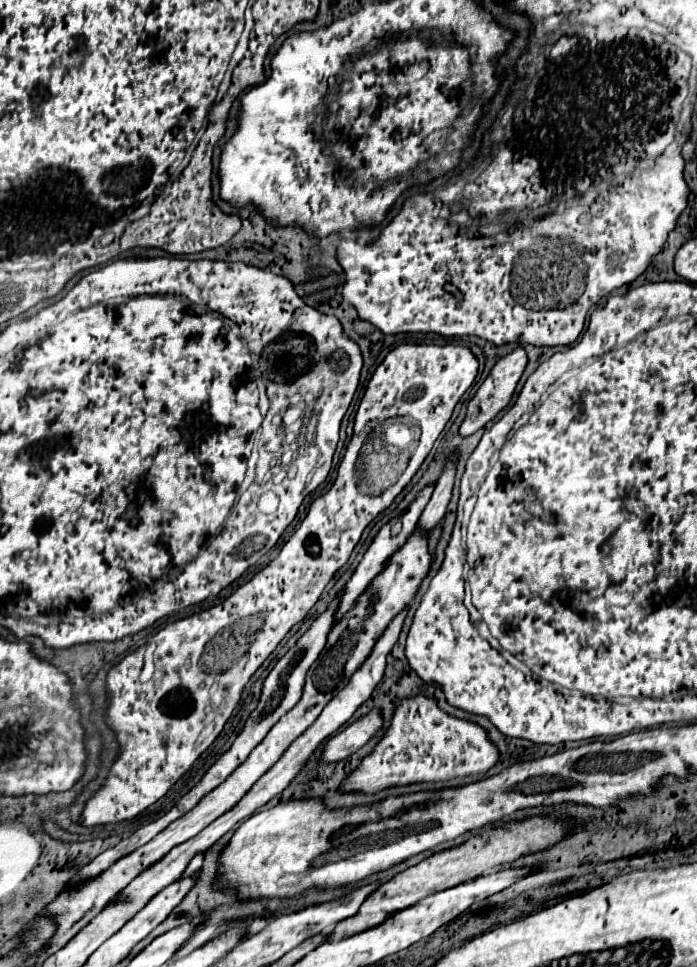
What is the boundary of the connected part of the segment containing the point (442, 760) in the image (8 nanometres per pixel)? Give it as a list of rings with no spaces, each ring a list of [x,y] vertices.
[[[419,693],[399,701],[393,711],[391,725],[385,731],[385,737],[377,743],[373,753],[369,753],[359,763],[359,767],[347,773],[339,791],[377,795],[389,787],[445,783],[457,777],[483,775],[497,763],[497,745],[489,739],[489,733],[481,725],[445,713],[435,699],[423,697]]]

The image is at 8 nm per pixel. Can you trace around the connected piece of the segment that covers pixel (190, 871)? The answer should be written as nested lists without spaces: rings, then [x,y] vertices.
[[[198,853],[189,861],[189,865],[187,865],[187,869],[183,871],[183,875],[181,875],[181,879],[185,879],[185,877],[193,877],[199,869],[201,869],[204,862],[204,854]]]

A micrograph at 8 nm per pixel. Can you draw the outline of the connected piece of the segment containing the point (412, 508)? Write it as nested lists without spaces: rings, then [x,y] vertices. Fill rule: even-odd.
[[[427,485],[427,487],[423,487],[419,493],[417,493],[417,497],[413,499],[413,503],[407,507],[407,511],[405,513],[401,513],[399,517],[393,517],[391,521],[387,521],[381,529],[379,529],[379,533],[373,537],[373,541],[371,541],[371,545],[367,547],[367,551],[365,551],[365,555],[363,555],[363,559],[361,559],[361,563],[357,565],[357,569],[355,569],[355,573],[353,573],[353,577],[349,579],[349,583],[347,583],[347,589],[345,589],[345,595],[343,595],[343,599],[341,599],[341,607],[339,607],[339,613],[337,613],[337,619],[341,619],[341,615],[353,605],[353,601],[355,601],[355,597],[379,575],[379,571],[385,567],[385,563],[387,563],[387,559],[391,557],[391,553],[393,551],[397,551],[403,543],[405,543],[405,539],[409,537],[409,533],[413,531],[413,527],[415,527],[415,523],[417,523],[417,519],[419,519],[419,515],[423,513],[423,509],[425,509],[425,505],[427,505],[427,501],[431,499],[431,493],[433,493],[433,485]]]

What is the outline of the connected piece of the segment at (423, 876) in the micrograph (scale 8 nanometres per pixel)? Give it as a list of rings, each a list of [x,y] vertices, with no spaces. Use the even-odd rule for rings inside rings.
[[[533,817],[533,819],[527,819],[523,823],[509,823],[505,827],[491,829],[491,831],[487,831],[483,835],[475,835],[475,837],[471,837],[469,841],[465,841],[459,847],[433,853],[429,859],[423,859],[421,863],[397,873],[395,877],[391,877],[383,885],[379,885],[371,893],[371,897],[367,897],[363,901],[363,905],[359,907],[359,911],[355,915],[351,915],[351,917],[347,917],[347,919],[343,919],[343,921],[339,921],[335,925],[335,929],[325,937],[325,941],[327,943],[335,943],[335,941],[347,939],[351,935],[357,935],[357,933],[361,933],[361,931],[365,931],[369,927],[379,925],[381,921],[385,921],[387,917],[391,917],[399,909],[411,907],[417,901],[421,901],[421,899],[425,899],[425,897],[429,897],[429,895],[433,895],[437,891],[443,891],[443,889],[449,889],[453,885],[459,885],[463,881],[487,875],[493,867],[499,867],[503,863],[515,861],[517,857],[521,857],[525,853],[541,851],[541,849],[561,841],[565,837],[565,833],[569,831],[569,827],[571,827],[571,821],[559,823],[559,821],[551,821],[547,817]]]

